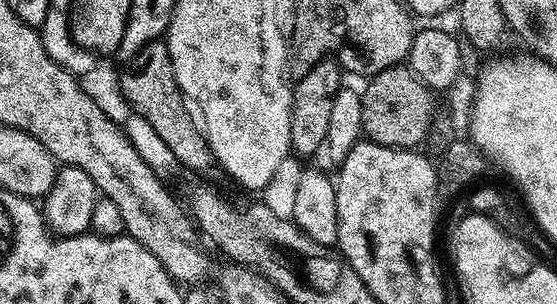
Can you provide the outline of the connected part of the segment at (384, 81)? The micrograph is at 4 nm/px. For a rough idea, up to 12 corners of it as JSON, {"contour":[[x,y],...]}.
{"contour":[[406,65],[360,91],[363,136],[417,148],[434,109]]}

